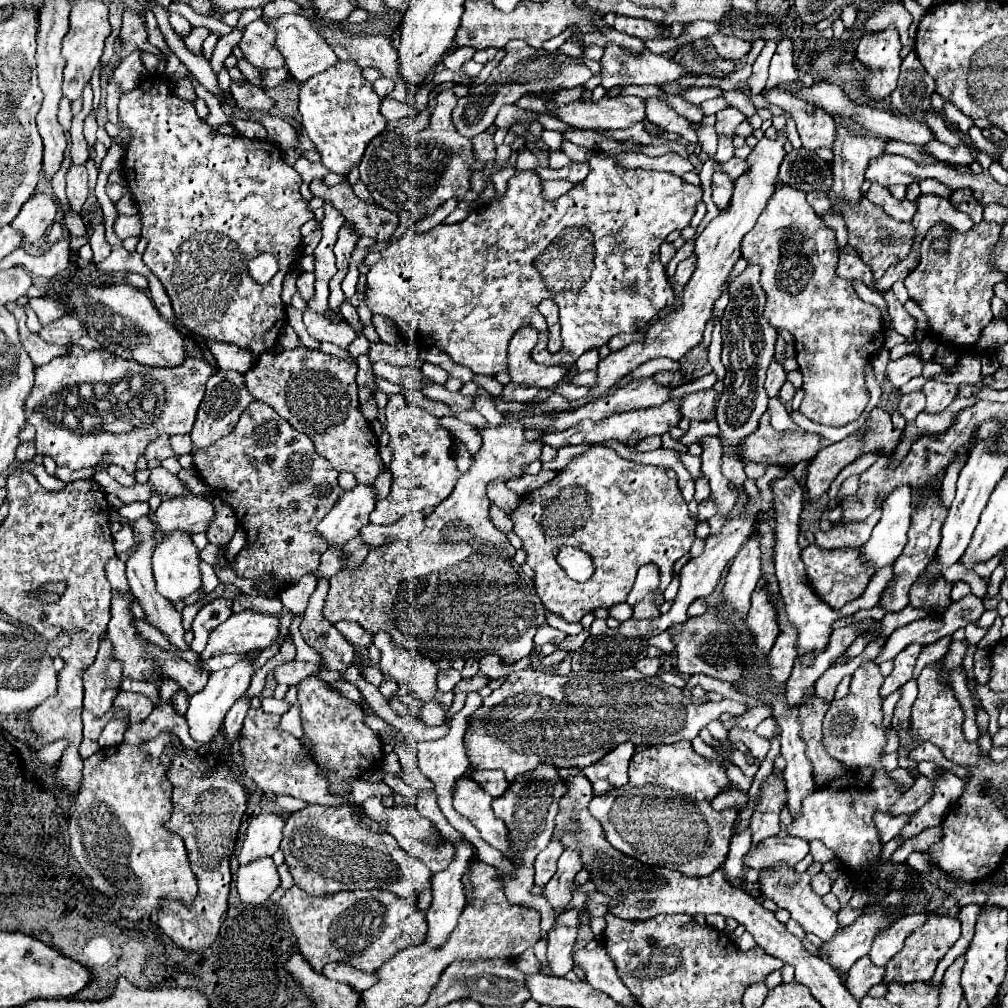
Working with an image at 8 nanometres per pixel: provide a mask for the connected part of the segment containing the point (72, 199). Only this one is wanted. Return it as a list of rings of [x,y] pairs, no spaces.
[[[72,166],[68,170],[68,174],[66,174],[66,182],[68,182],[66,196],[68,196],[70,210],[74,214],[80,214],[80,208],[86,202],[86,196],[88,196],[88,172],[86,172],[86,166]]]

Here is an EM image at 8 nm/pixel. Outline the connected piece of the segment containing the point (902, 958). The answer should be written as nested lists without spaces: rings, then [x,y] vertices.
[[[930,916],[928,922],[918,928],[916,932],[912,932],[906,942],[904,948],[890,958],[890,962],[886,964],[886,974],[884,974],[884,982],[898,982],[898,984],[914,984],[914,982],[930,982],[936,970],[936,964],[940,962],[940,958],[952,948],[952,944],[960,938],[960,922],[956,918],[948,918],[948,916]]]

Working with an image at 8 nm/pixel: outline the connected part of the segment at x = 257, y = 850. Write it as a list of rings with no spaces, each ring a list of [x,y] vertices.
[[[262,812],[258,814],[246,832],[246,840],[240,848],[238,862],[248,864],[260,856],[272,856],[282,840],[282,828],[286,820],[278,812]]]

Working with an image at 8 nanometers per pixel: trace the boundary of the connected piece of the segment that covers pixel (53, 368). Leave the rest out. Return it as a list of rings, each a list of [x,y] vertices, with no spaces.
[[[80,346],[68,348],[68,356],[58,356],[36,368],[36,382],[26,400],[26,416],[36,428],[34,442],[38,454],[50,456],[58,466],[68,466],[70,470],[94,468],[98,462],[106,460],[108,464],[118,464],[128,472],[136,472],[138,456],[154,438],[162,434],[188,434],[192,430],[206,392],[206,382],[218,372],[218,368],[204,358],[188,358],[174,368],[150,368],[134,360],[118,358],[108,350],[86,352]]]

